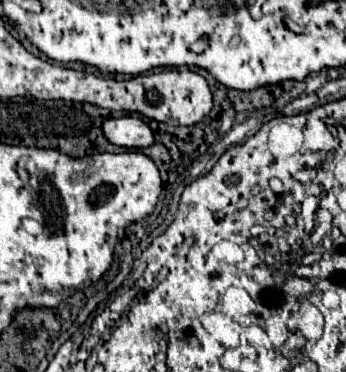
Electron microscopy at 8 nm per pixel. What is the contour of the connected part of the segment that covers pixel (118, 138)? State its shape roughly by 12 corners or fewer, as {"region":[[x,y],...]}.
{"region":[[139,116],[109,118],[103,132],[121,148],[147,148],[155,142]]}

